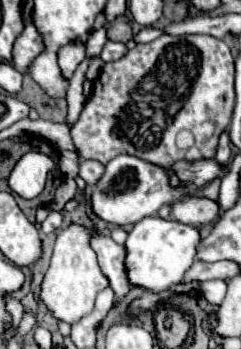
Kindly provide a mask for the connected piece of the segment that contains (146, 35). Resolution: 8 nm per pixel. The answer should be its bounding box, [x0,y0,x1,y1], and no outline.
[133,27,162,43]

